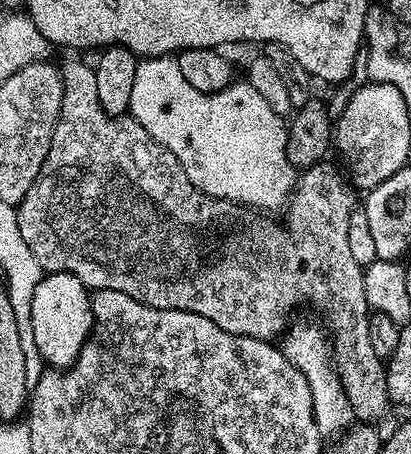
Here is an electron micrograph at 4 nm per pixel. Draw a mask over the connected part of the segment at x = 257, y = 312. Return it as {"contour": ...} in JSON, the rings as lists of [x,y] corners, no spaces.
{"contour":[[[70,59],[66,64],[61,64],[60,70],[63,81],[63,105],[62,111],[59,113],[58,124],[52,133],[51,148],[48,149],[47,159],[44,161],[43,168],[40,169],[33,190],[16,207],[20,233],[43,270],[46,273],[52,271],[72,273],[76,277],[80,277],[80,281],[87,289],[124,293],[144,305],[156,309],[187,311],[196,313],[200,317],[208,317],[208,321],[220,325],[220,329],[233,335],[243,335],[249,339],[277,340],[287,330],[292,319],[290,314],[297,307],[302,307],[307,303],[312,310],[322,314],[321,322],[328,328],[328,335],[332,340],[334,370],[338,372],[338,380],[342,383],[344,393],[352,405],[355,420],[366,425],[374,425],[379,422],[377,419],[384,418],[386,410],[391,410],[392,407],[390,394],[386,388],[386,363],[383,356],[382,359],[378,356],[378,351],[374,348],[374,339],[370,336],[372,308],[366,299],[366,273],[356,261],[356,257],[352,257],[352,248],[348,245],[348,221],[356,210],[356,203],[354,203],[356,191],[348,182],[347,176],[341,170],[338,172],[330,161],[323,161],[305,168],[288,200],[288,210],[285,212],[285,214],[287,213],[286,227],[281,227],[280,224],[273,223],[270,219],[261,219],[258,216],[261,214],[255,213],[245,206],[229,203],[226,199],[217,199],[211,195],[203,195],[201,191],[194,188],[192,181],[188,181],[188,173],[184,173],[180,161],[176,161],[176,157],[172,157],[172,153],[164,145],[155,141],[148,133],[148,129],[144,129],[144,125],[131,122],[126,115],[104,113],[104,105],[100,105],[100,97],[96,93],[96,73],[89,62],[86,64],[81,63],[78,59]]]}

